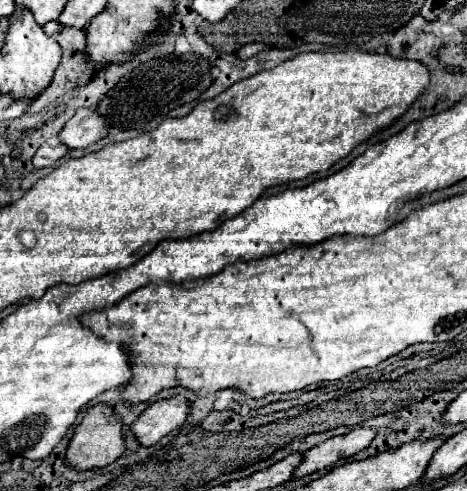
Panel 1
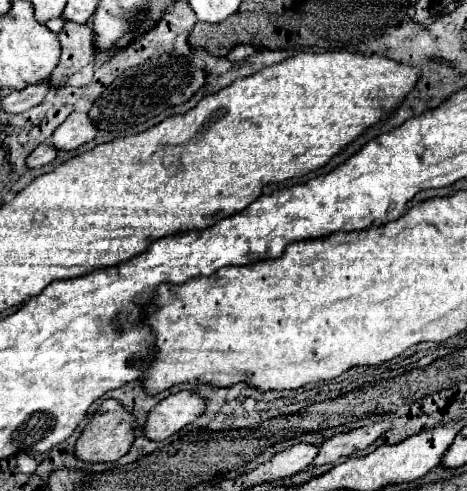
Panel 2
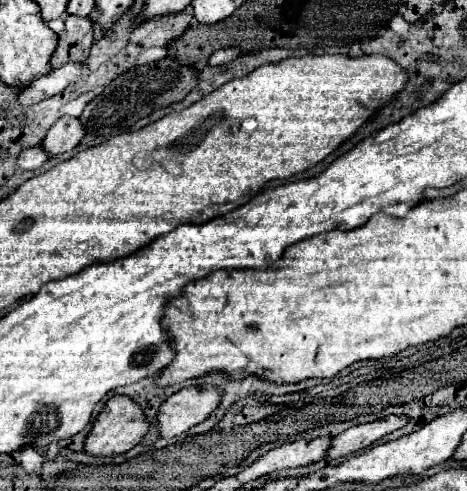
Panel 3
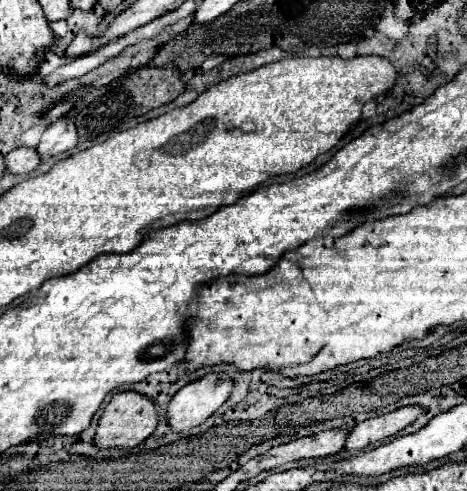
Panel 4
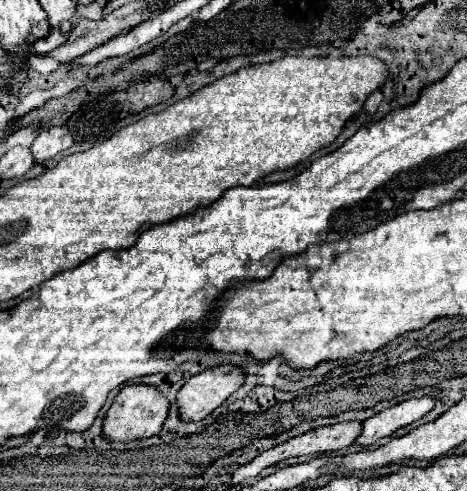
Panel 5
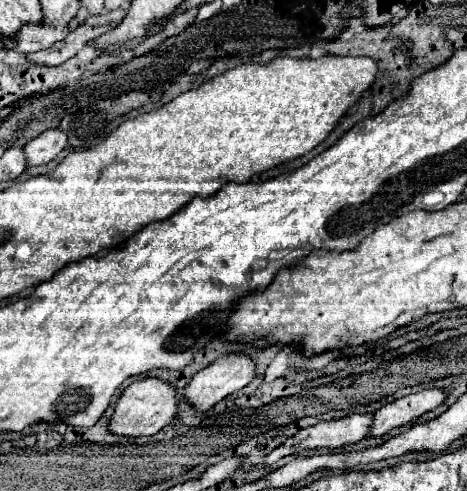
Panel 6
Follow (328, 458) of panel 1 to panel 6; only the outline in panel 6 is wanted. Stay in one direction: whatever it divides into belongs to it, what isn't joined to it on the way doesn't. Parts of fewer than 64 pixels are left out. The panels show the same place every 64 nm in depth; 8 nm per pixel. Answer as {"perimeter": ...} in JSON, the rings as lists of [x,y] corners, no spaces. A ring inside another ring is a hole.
{"perimeter":[[[428,388],[420,390],[416,394],[408,394],[404,398],[398,398],[386,406],[382,406],[376,412],[376,420],[372,424],[370,436],[382,436],[390,432],[392,428],[404,426],[416,418],[420,418],[424,412],[430,412],[438,408],[446,400],[446,390],[444,388]]]}

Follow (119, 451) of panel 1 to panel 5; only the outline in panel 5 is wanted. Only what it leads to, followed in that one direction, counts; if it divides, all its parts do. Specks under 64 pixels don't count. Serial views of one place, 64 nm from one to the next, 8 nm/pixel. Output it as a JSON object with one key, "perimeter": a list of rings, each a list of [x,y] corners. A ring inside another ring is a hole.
{"perimeter":[[[130,384],[130,386],[120,390],[114,404],[110,406],[110,410],[104,418],[104,424],[102,424],[102,434],[108,440],[116,440],[116,442],[130,442],[136,438],[156,436],[168,418],[168,408],[170,408],[168,398],[156,386],[152,386],[152,384]]]}

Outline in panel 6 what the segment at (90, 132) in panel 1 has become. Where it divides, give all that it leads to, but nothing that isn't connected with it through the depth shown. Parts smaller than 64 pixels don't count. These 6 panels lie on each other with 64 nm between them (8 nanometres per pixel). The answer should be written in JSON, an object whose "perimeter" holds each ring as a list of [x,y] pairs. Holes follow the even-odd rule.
{"perimeter":[[[46,130],[32,138],[24,146],[26,154],[26,166],[42,166],[54,160],[66,146],[66,134],[62,130]]]}

